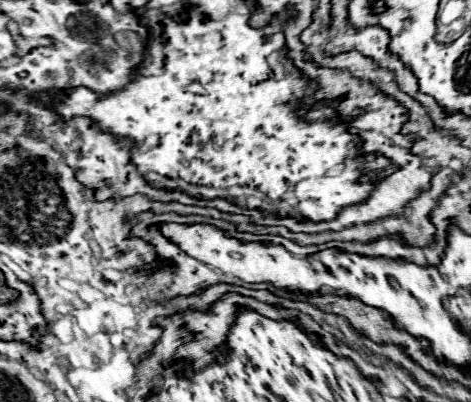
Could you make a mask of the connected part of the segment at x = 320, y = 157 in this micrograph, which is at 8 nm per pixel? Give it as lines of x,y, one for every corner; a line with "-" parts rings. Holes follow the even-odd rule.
191,17
185,23
179,19
167,19
165,39
169,45
165,47
167,63
161,77
141,77
113,95
99,95
91,89
77,87
69,93
45,93
43,97
55,99
53,109
63,119
89,115
109,133
119,133
121,137
129,137
137,143
157,141
159,145
147,151
139,151
139,145
133,147
133,163
153,187
179,189
199,199
225,197
245,209
263,207
267,211
275,211
277,215
291,215
297,209
297,213
313,221
327,221
343,207
367,199
373,185
357,183
357,173
327,175
331,169
345,163
351,151
351,137
345,133
349,123
341,118
325,123
299,121
305,111
297,111
295,103
299,97
313,91
315,83
309,83
308,79
299,75
297,80
273,81
281,80
286,68
282,66
282,58
286,59
285,50
281,49
283,23
283,19
275,17
265,29
251,29
247,19
241,19
233,21
233,29
227,29
223,21
203,21
201,17
-
192,83
201,85
203,91
187,91
185,87

